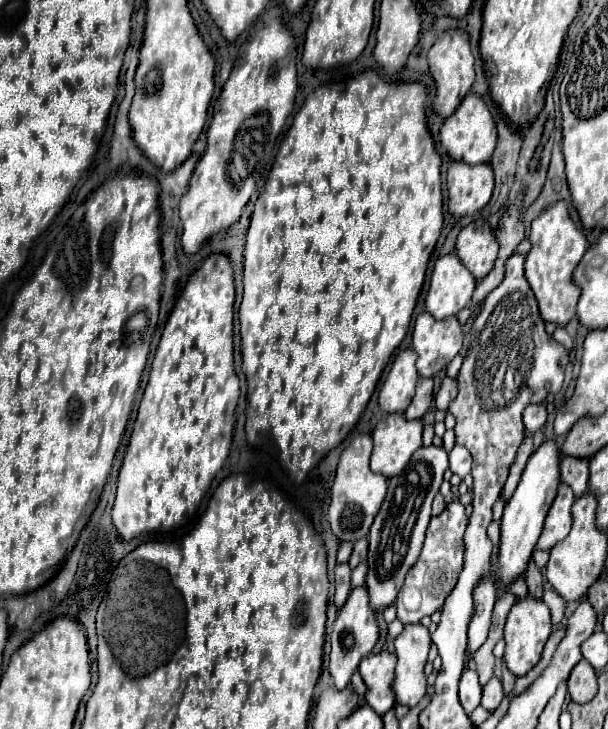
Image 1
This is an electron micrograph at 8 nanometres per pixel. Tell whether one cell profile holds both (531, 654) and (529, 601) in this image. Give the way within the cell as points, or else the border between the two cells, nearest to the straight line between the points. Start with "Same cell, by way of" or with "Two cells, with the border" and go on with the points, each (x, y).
Same cell, by way of (527, 623)

